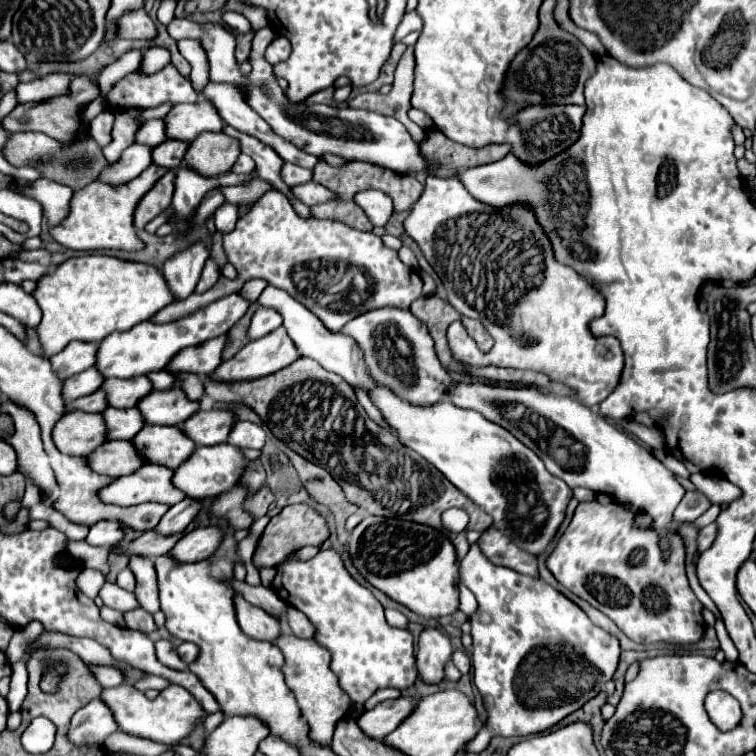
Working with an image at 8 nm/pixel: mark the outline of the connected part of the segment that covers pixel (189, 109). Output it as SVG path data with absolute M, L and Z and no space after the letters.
M198 100L196 104L178 104L164 116L166 138L192 142L202 132L218 132L224 122L210 102Z

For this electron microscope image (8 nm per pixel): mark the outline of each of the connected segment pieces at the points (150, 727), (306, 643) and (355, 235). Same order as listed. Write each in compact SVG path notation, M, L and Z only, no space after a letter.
M122 684L116 688L102 688L100 700L112 710L120 730L154 740L154 742L162 742L168 746L188 736L190 730L194 728L194 722L206 716L190 692L186 692L182 686L172 686L172 684L160 690L160 694L154 700L148 700L142 692L134 690L134 686L130 684Z
M286 632L280 636L276 646L282 650L286 656L284 662L284 676L288 688L296 692L296 700L300 704L300 710L310 724L310 736L312 740L330 746L332 744L332 734L336 722L350 712L350 698L342 692L338 686L336 674L330 670L330 652L326 648L320 648L316 640L304 640L298 636L292 636L292 632Z
M270 190L256 200L248 212L238 218L236 228L224 234L224 252L236 268L238 278L230 280L221 275L208 292L194 292L186 300L166 306L150 320L158 324L176 321L208 302L238 292L252 278L262 278L286 290L316 314L330 332L340 332L344 324L376 308L394 306L408 310L410 304L422 296L422 278L416 276L396 252L386 248L380 236L354 230L340 220L296 216L292 202L278 190Z

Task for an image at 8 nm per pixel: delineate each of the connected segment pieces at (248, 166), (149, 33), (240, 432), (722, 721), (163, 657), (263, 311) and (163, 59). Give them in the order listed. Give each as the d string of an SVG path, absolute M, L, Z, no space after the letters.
M240 154L238 160L236 160L236 164L232 166L232 172L236 172L236 174L248 174L248 172L252 172L254 168L256 168L256 166L252 164L252 158Z
M144 8L132 10L132 12L124 12L118 20L116 20L116 36L118 38L154 38L156 36L156 26L150 20L150 16L146 14Z
M234 422L230 434L228 434L228 442L236 444L240 448L262 448L266 442L266 434L260 426L252 424L252 422Z
M712 690L706 696L704 706L710 720L714 720L714 724L720 730L732 730L740 722L740 716L742 716L740 704L724 690Z
M160 640L160 642L156 642L156 656L158 656L158 660L168 668L186 670L186 664L178 658L176 648L174 648L174 644L172 644L170 640Z
M258 308L256 314L252 316L252 322L248 326L248 340L256 340L262 338L264 334L276 330L282 324L280 314L276 310L270 308Z
M152 46L144 52L144 60L142 60L142 68L146 72L156 72L160 68L164 68L164 64L170 62L170 52L162 46Z

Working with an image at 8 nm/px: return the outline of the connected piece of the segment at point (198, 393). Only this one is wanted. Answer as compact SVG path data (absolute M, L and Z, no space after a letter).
M180 374L180 380L184 380L184 392L190 396L190 400L200 402L204 398L204 382L198 376L188 376L188 374Z

